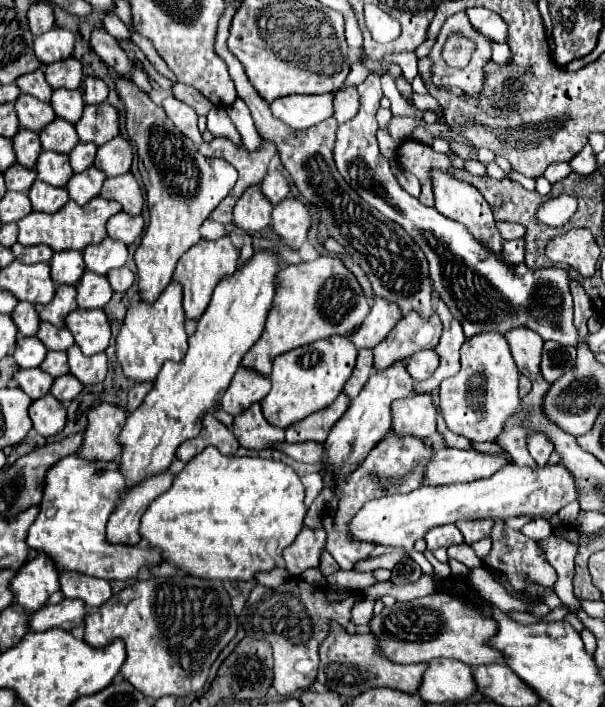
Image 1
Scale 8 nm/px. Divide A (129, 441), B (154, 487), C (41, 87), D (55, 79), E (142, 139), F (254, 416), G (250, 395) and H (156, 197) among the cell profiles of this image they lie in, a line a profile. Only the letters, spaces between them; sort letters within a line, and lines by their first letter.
A
B
C
D
E H
F
G

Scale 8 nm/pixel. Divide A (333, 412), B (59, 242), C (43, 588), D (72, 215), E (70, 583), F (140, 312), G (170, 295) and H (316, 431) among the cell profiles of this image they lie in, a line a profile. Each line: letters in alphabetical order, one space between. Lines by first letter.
A H
B D
C
E
F G

